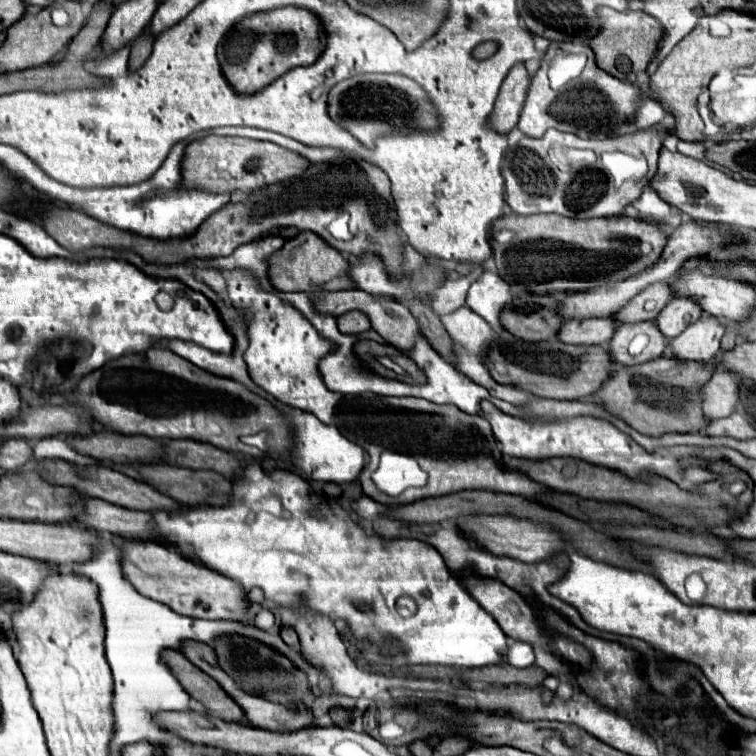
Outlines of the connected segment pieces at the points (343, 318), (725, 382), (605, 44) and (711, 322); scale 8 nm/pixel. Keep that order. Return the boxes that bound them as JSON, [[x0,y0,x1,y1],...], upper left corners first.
[[337,310,371,334],[703,372,739,420],[591,8,665,82],[671,316,725,362]]

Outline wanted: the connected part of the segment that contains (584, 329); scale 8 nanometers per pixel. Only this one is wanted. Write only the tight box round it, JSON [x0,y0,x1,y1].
[559,314,619,348]

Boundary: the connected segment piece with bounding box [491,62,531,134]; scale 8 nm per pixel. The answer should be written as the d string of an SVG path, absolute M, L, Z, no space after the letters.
M523 62L515 64L509 70L507 78L503 80L497 104L493 108L491 126L497 128L497 132L507 134L511 128L517 126L525 98L527 98L529 84L531 84L531 76L529 76L529 70L525 68L525 64Z

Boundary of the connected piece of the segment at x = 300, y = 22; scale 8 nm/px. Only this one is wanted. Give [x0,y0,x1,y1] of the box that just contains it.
[217,6,323,94]

